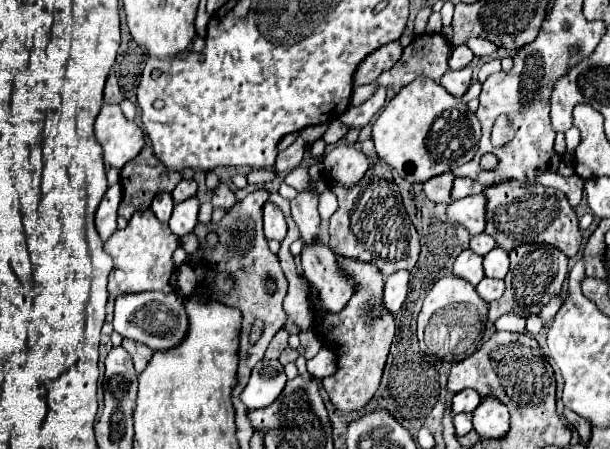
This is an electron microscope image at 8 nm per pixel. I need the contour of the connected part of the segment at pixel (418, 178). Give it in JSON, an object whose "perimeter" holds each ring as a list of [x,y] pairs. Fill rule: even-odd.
{"perimeter":[[[417,78],[401,88],[373,124],[377,156],[409,182],[425,182],[473,158],[479,148],[481,126],[461,98],[451,96],[431,78]]]}

